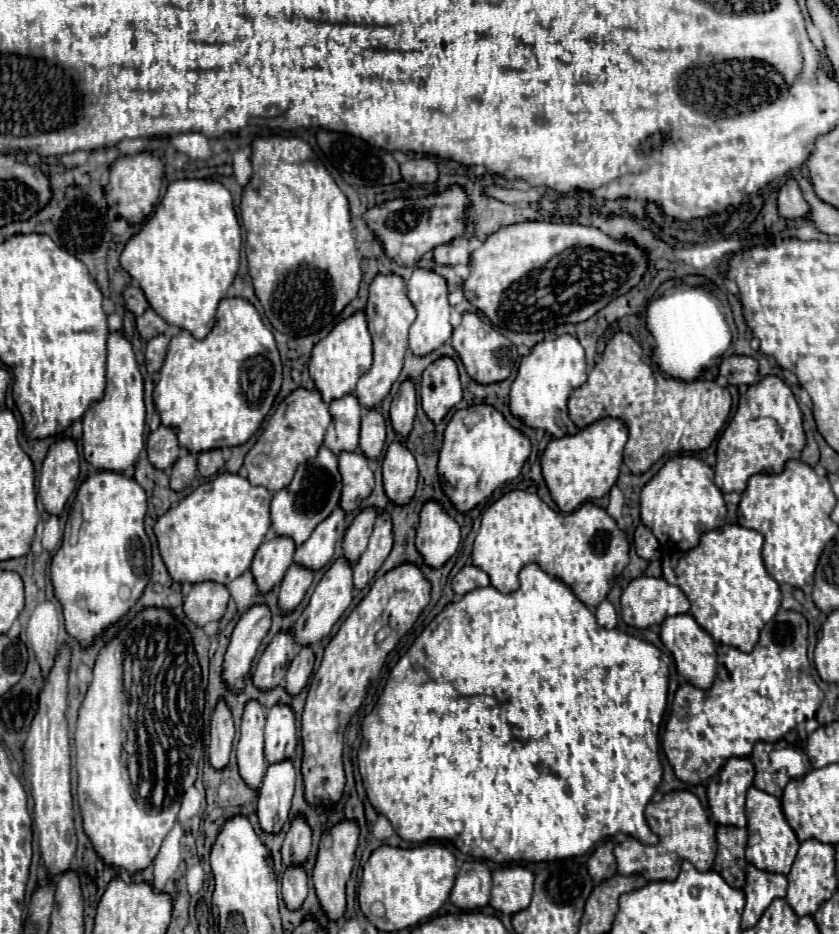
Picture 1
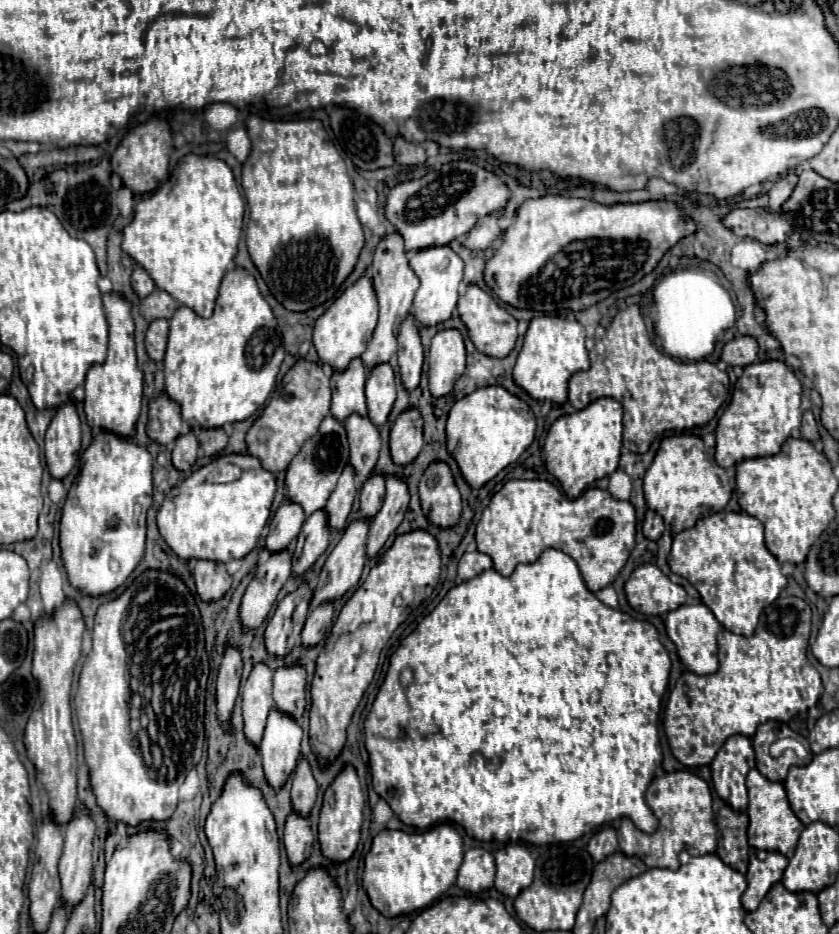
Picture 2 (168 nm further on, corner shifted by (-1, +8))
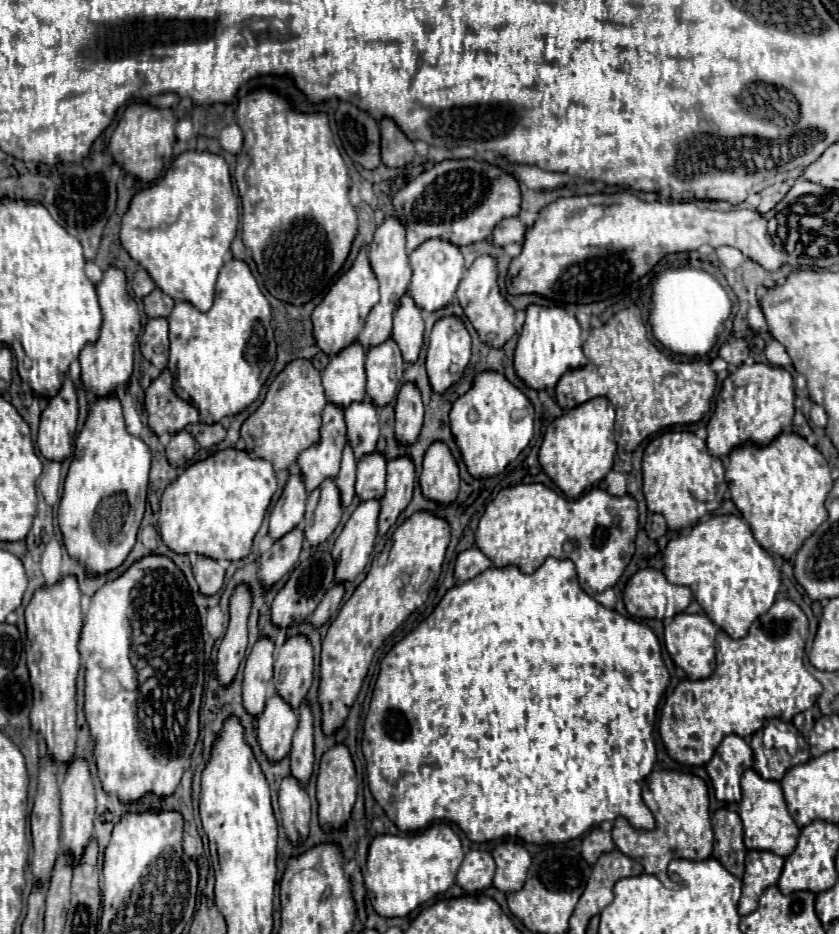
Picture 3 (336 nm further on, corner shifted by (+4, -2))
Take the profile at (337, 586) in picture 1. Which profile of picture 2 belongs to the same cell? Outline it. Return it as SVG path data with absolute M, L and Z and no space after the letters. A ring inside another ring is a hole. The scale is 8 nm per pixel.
M358 518L352 520L348 524L348 528L344 530L340 542L334 546L334 550L330 552L330 556L326 558L326 564L320 572L320 580L318 586L314 590L314 598L312 598L312 608L320 606L322 602L332 602L338 600L340 596L344 596L350 588L354 588L354 584L358 584L364 564L366 564L366 538L368 538L368 528L370 528L370 518Z

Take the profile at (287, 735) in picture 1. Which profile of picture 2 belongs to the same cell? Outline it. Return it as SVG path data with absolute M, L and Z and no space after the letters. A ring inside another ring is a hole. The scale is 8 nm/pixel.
M300 664L282 666L274 672L274 706L302 718L306 708L306 670Z

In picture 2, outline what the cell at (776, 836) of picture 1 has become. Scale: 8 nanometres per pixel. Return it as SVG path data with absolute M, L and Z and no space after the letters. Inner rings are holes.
M752 768L746 776L746 788L748 788L748 818L750 818L750 828L748 828L748 842L754 848L760 850L774 850L780 852L788 858L792 858L800 832L804 830L804 824L796 818L796 814L790 808L786 790L782 782L772 782L764 778L756 768Z

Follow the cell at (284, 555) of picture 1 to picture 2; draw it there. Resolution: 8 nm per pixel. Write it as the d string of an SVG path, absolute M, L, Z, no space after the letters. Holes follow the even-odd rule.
M284 502L272 516L270 522L270 532L266 536L266 548L270 552L286 550L294 538L300 534L300 528L306 520L306 514L302 506L296 506L296 502Z

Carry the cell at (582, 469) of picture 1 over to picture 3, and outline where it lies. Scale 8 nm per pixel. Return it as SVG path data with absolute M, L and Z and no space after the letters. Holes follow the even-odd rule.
M595 398L581 404L579 408L569 410L567 414L559 416L547 426L539 450L539 462L543 466L543 472L557 484L557 488L567 498L579 498L587 488L603 480L613 468L617 450L615 442L611 440L613 424L615 424L613 404L607 398Z

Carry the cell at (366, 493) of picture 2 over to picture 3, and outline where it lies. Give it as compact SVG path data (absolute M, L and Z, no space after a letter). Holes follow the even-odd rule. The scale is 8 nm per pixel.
M381 454L363 456L357 462L357 482L355 494L361 500L381 500L385 494L385 464L387 460Z

